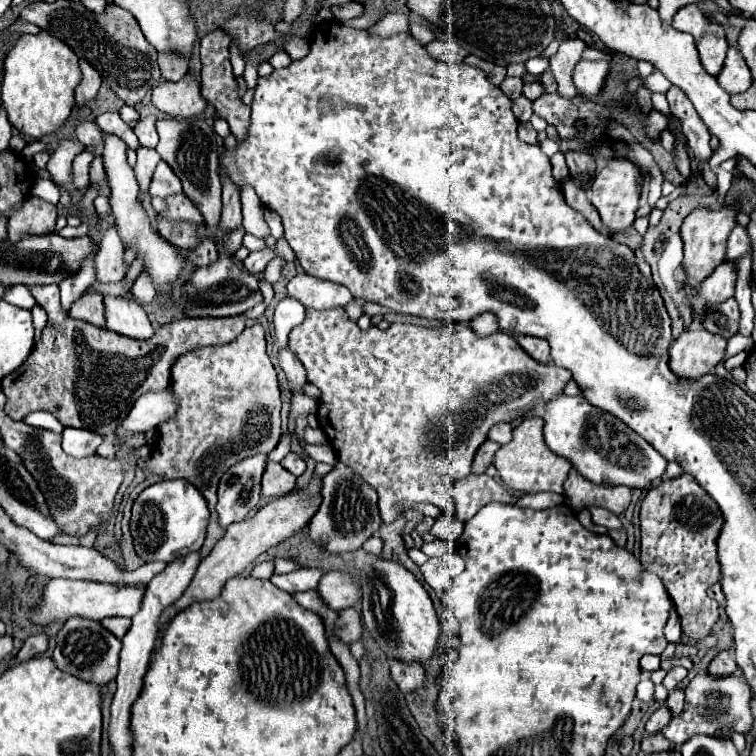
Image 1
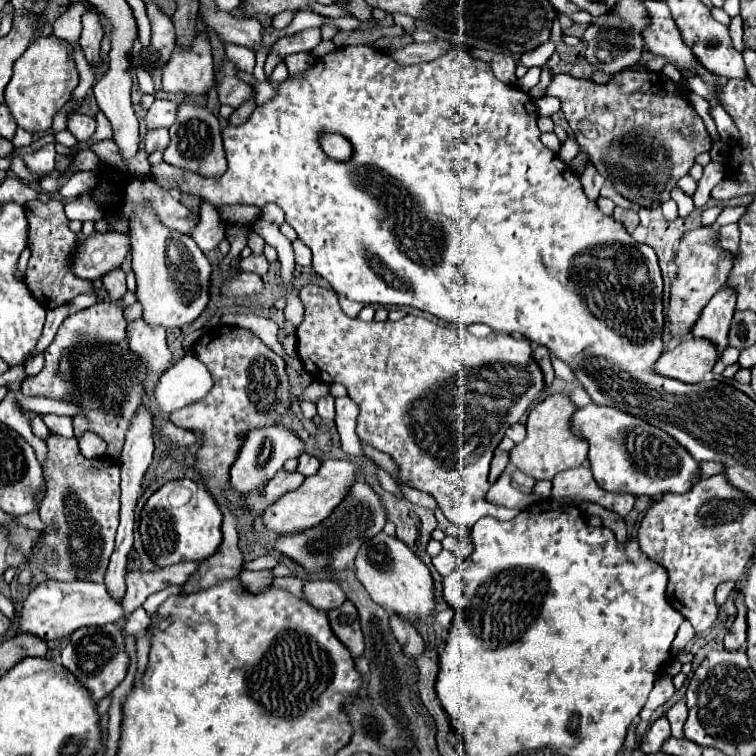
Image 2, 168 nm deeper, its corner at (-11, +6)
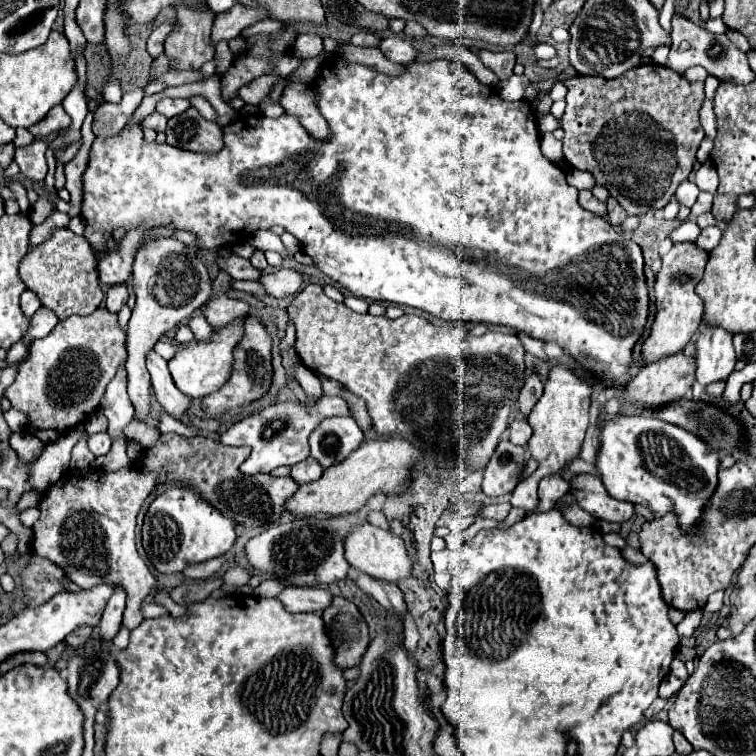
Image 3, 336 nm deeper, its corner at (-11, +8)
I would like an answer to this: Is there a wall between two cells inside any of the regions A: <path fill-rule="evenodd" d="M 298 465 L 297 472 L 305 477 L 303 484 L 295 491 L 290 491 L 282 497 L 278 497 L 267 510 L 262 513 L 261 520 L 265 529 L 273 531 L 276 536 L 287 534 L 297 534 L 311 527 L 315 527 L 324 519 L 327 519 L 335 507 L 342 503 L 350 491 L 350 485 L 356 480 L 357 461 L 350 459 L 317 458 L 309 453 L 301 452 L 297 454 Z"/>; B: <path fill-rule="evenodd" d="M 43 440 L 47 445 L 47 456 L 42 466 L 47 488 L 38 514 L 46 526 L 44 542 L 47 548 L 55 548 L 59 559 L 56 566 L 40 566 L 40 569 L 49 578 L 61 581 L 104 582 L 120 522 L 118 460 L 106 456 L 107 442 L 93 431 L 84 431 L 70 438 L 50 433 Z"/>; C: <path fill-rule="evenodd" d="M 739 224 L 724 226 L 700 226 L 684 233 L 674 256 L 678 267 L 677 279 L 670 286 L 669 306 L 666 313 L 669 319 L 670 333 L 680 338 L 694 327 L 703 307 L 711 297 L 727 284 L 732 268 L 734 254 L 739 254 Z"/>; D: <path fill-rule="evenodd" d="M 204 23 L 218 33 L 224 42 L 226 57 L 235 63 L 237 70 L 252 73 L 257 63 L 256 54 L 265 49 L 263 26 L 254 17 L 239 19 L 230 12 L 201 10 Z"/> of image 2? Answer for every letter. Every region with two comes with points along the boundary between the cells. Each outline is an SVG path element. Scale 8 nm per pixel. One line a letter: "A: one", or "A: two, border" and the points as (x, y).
A: two, border (322, 459), (317, 470), (305, 477)
B: two, border (76, 436), (77, 446), (84, 456), (88, 458), (105, 456)
C: two, border (715, 226), (717, 242), (733, 254)
D: two, border (224, 43), (226, 41), (235, 42), (250, 48), (256, 53)

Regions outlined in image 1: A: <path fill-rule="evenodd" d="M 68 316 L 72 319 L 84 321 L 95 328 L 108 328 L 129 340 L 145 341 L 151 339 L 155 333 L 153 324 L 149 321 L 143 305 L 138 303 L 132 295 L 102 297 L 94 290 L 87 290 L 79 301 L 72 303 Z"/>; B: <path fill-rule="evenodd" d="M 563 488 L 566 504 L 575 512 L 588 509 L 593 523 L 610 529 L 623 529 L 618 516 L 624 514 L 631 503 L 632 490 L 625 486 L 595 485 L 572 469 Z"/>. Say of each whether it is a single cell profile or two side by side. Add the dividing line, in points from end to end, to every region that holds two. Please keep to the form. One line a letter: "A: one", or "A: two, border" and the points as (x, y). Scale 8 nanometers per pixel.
A: two, border (103, 297), (104, 312), (106, 327)
B: two, border (587, 508), (593, 505), (603, 506), (617, 516)

